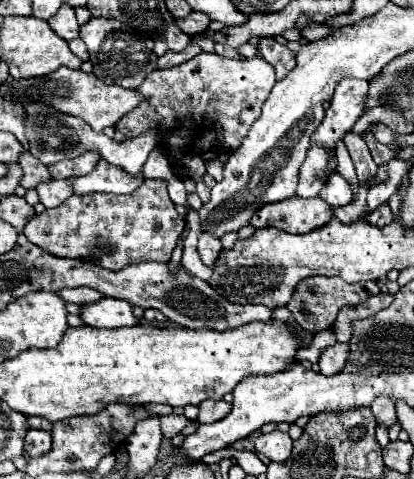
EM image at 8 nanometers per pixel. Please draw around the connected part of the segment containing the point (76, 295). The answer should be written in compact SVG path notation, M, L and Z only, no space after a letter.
M77 287L77 289L59 289L57 291L59 297L67 297L65 301L71 301L71 303L93 303L93 301L99 301L103 295L91 287Z

